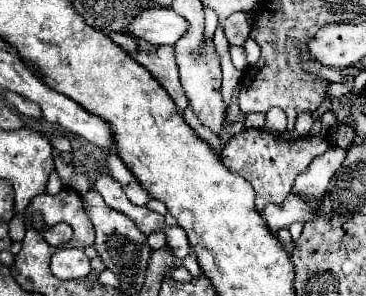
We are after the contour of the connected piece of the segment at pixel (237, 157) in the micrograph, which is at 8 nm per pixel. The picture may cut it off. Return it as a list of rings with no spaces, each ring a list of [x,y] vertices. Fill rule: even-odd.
[[[241,130],[239,134],[231,136],[229,142],[225,144],[223,152],[221,152],[221,160],[223,164],[231,170],[241,174],[255,190],[257,194],[257,210],[261,212],[269,202],[271,204],[281,204],[293,188],[293,180],[305,172],[311,164],[311,160],[319,154],[323,154],[327,148],[331,146],[329,140],[325,138],[299,138],[293,142],[283,142],[277,134],[271,134],[267,130]]]

